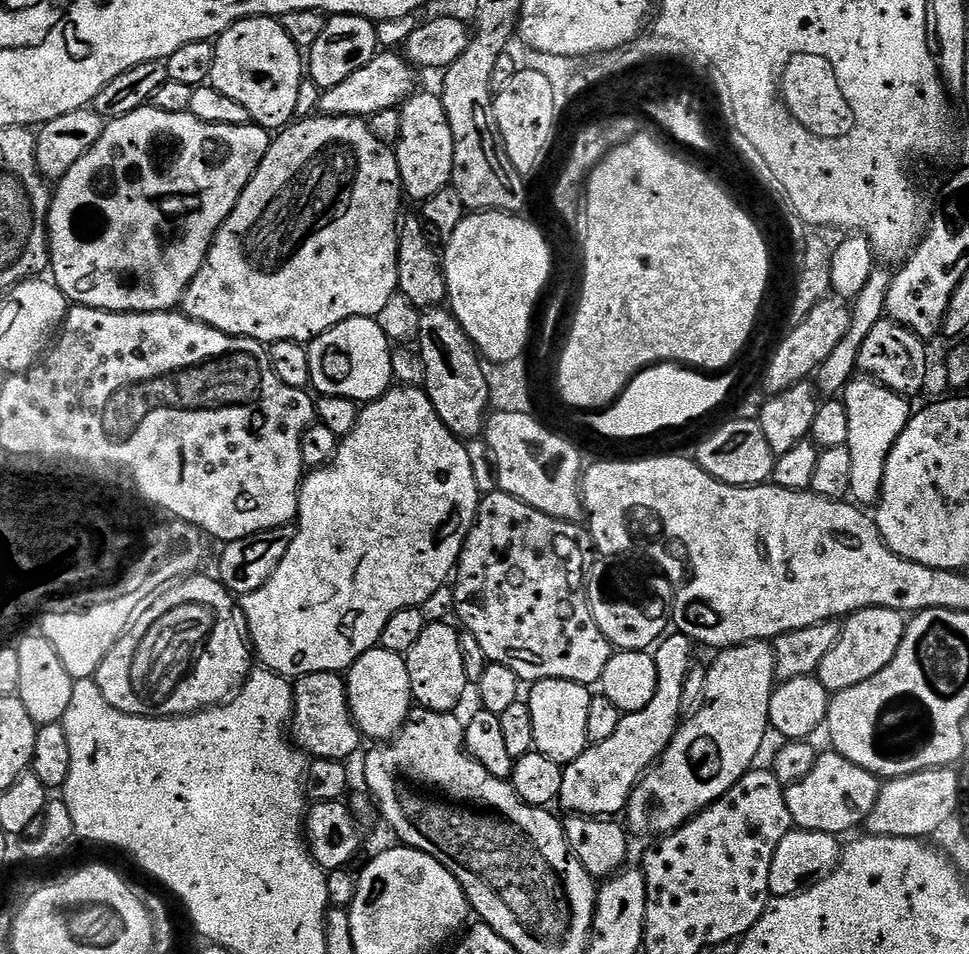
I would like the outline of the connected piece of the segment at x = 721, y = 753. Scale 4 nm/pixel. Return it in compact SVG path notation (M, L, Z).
M749 642L743 646L723 649L717 656L720 657L706 668L707 700L702 710L681 723L666 751L641 776L632 793L628 795L626 828L633 837L664 836L667 832L676 832L695 812L710 807L723 796L725 799L755 765L752 763L764 744L764 735L769 735L770 698L777 683L776 655L772 653L772 644Z

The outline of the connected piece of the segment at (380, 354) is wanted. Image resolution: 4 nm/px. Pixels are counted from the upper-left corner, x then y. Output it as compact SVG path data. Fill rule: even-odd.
M371 316L350 318L320 336L315 336L307 345L310 358L311 387L317 388L320 396L341 396L357 402L376 400L383 392L393 387L391 368L393 345L382 334L382 326Z

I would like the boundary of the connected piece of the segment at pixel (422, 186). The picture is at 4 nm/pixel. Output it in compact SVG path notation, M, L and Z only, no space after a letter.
M417 91L408 97L400 105L400 117L402 118L402 134L394 146L398 170L400 171L400 183L403 191L415 202L423 202L434 198L444 188L449 187L452 182L452 171L454 170L454 134L450 134L450 122L446 118L443 99L432 92Z

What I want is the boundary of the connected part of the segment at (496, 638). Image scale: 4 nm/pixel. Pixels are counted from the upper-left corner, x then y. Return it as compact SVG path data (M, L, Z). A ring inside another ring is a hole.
M497 490L481 499L480 509L476 512L476 520L472 524L472 529L468 531L464 549L460 551L460 560L456 564L454 573L456 589L452 592L452 600L456 603L457 618L464 623L463 631L474 634L474 638L478 638L478 646L482 646L488 661L510 666L510 670L514 670L514 674L520 677L521 681L569 680L585 686L596 686L599 685L602 674L606 670L606 662L610 662L612 657L614 651L612 644L604 637L602 630L598 630L590 614L586 591L586 562L584 564L584 552L580 549L579 542L576 541L576 527L575 523L555 520L550 514L542 514L542 510L534 510L534 506L526 506L526 502Z

